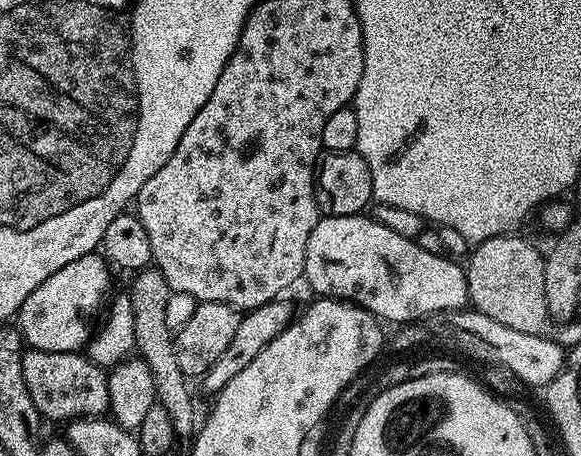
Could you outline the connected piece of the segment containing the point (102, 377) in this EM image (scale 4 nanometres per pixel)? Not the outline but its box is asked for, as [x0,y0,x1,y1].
[21,348,110,422]

